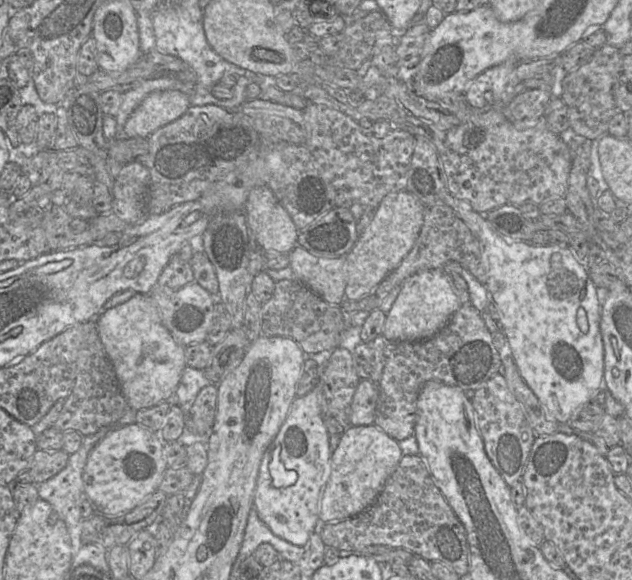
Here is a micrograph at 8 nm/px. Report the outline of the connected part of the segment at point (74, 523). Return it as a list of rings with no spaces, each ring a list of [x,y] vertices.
[[[107,426],[107,427],[101,428],[98,432],[96,432],[93,435],[83,436],[84,438],[83,438],[81,447],[79,448],[77,452],[69,455],[69,459],[68,459],[66,467],[55,476],[37,485],[39,497],[47,501],[48,503],[50,503],[52,507],[56,510],[56,512],[59,514],[61,519],[65,522],[70,539],[71,539],[73,557],[74,557],[75,552],[77,552],[79,548],[82,546],[81,535],[82,535],[82,530],[83,530],[84,519],[82,518],[81,511],[80,511],[80,497],[82,493],[84,493],[84,481],[83,481],[84,469],[85,469],[89,454],[92,451],[92,449],[109,433],[110,433],[110,426]]]

